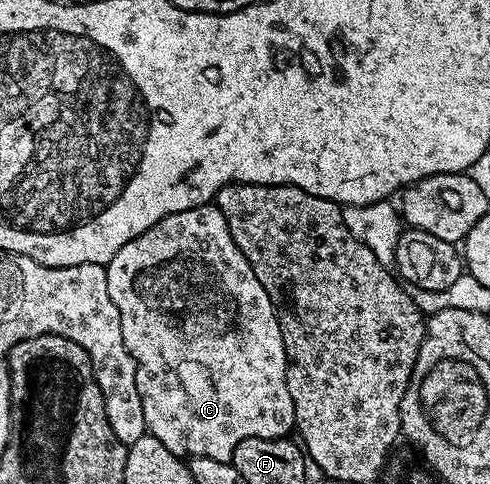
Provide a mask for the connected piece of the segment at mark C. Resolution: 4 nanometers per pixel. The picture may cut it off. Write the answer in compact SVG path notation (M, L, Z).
M216 204L196 206L183 212L175 212L163 220L159 220L147 232L132 238L113 259L105 266L107 272L107 292L111 292L111 300L115 300L115 308L119 308L119 324L123 332L123 344L133 357L137 366L135 380L139 388L139 400L143 404L143 420L145 429L152 434L167 452L176 458L210 458L220 462L232 463L235 448L248 438L283 438L294 429L293 401L291 392L287 392L287 372L285 371L285 345L279 328L279 320L263 284L259 284L259 276L251 268L251 264L243 256L243 252L235 244L229 231L227 220Z

